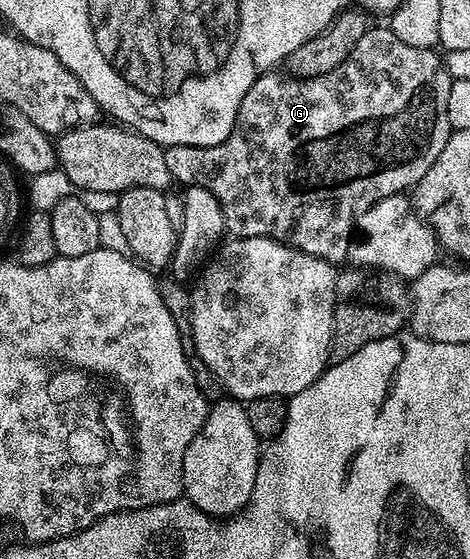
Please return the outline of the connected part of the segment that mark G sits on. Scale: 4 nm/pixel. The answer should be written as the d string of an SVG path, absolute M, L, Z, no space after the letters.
M370 27L362 39L358 39L358 47L350 51L350 55L334 71L326 71L326 75L317 77L293 77L284 71L269 71L264 73L246 91L246 99L242 99L242 107L238 107L236 128L220 145L210 147L194 147L193 145L169 145L164 150L166 167L173 182L180 181L184 187L196 186L210 191L221 205L224 216L225 230L233 238L238 237L269 237L281 241L284 245L294 247L306 255L321 257L323 261L342 263L348 261L348 248L352 242L352 234L356 232L356 220L361 217L374 203L386 199L395 193L404 193L413 186L408 177L422 179L426 171L442 155L442 147L446 147L448 136L454 132L450 119L446 115L446 102L450 95L453 79L448 73L445 58L436 49L410 47L394 35L391 28L376 29Z

